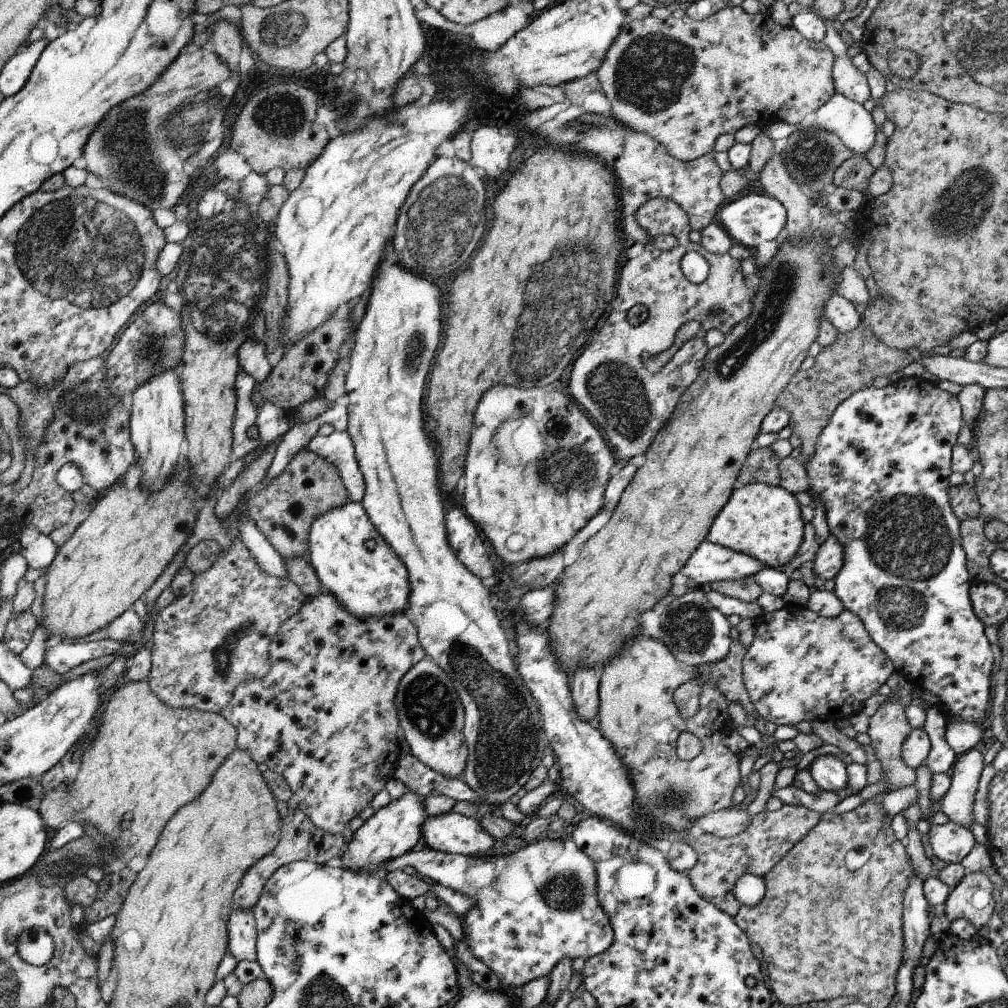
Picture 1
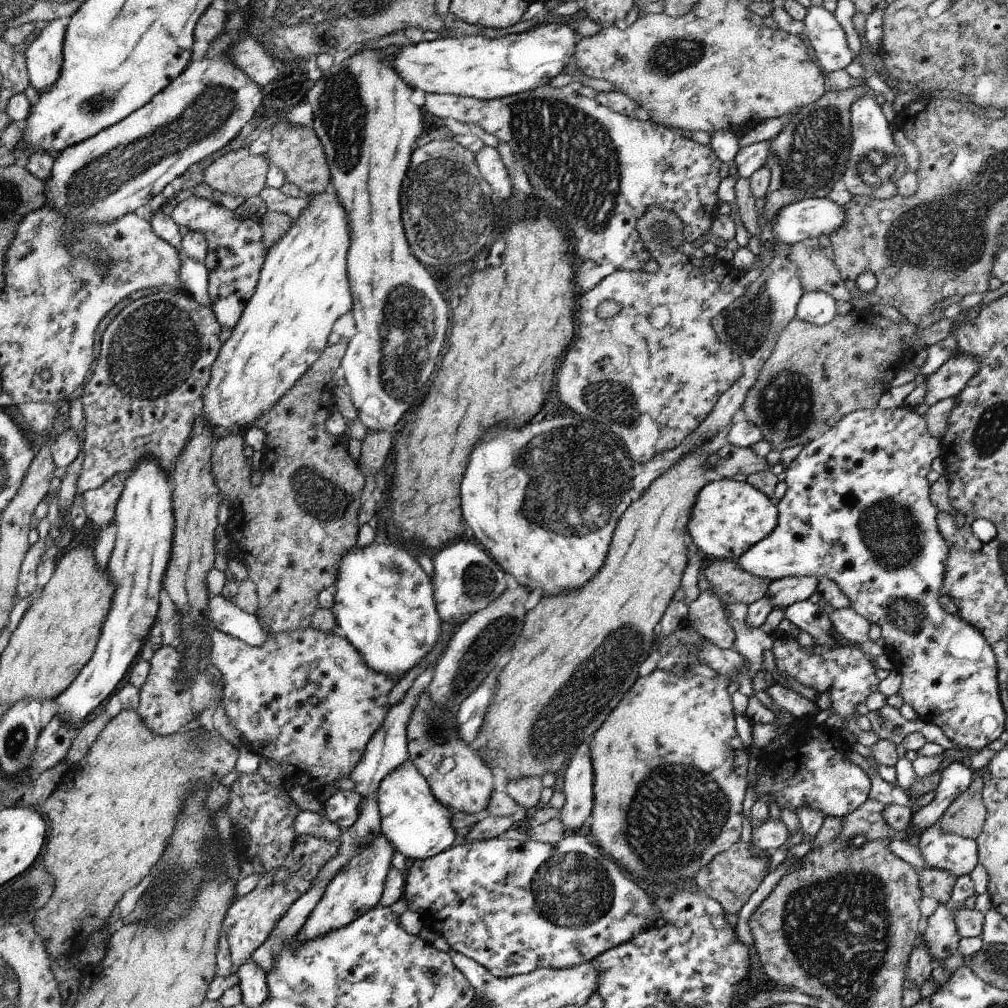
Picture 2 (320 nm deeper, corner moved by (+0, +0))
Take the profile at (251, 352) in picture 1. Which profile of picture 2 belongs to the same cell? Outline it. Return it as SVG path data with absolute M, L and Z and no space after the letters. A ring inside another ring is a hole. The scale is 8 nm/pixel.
M188 192L174 205L172 220L178 226L185 226L190 231L204 235L208 248L205 267L208 275L208 298L218 322L227 324L229 328L241 318L250 297L256 292L260 280L262 266L266 262L269 250L262 244L262 228L254 220L246 220L232 210L226 210L220 204Z

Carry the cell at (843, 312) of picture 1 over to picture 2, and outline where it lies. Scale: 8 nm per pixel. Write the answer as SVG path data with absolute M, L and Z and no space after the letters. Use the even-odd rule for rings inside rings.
M824 291L804 293L796 307L796 319L822 326L836 315L837 300Z

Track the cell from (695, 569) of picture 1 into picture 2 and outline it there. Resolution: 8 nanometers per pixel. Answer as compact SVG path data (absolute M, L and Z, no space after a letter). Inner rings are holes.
M878 406L875 409L854 411L842 417L842 420L830 430L804 444L800 454L787 467L785 478L787 491L784 497L776 502L779 512L776 528L758 544L751 546L738 559L738 562L747 573L769 578L771 581L784 577L826 577L834 581L850 599L850 607L868 619L870 624L880 626L881 637L885 642L885 653L891 658L898 674L901 674L903 678L900 692L904 698L904 704L912 706L922 722L939 726L955 748L966 749L967 752L972 753L992 744L1005 731L1006 713L999 693L997 660L994 651L979 630L966 623L958 615L951 615L944 611L938 602L938 597L942 595L941 586L945 571L947 544L939 533L937 526L939 510L935 510L930 500L931 483L928 482L927 474L931 471L932 460L940 456L941 442L930 435L925 417L914 412L914 408L908 410L903 406L886 410Z

